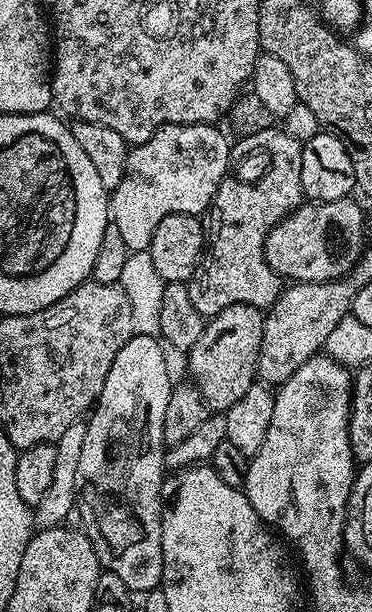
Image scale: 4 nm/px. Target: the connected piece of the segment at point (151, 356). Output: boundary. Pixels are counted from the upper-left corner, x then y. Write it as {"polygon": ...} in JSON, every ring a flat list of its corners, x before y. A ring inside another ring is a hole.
{"polygon":[[134,335,130,341,123,343,123,348,119,350,119,355,115,355,115,363,111,363,111,371,107,371,107,383,103,383,103,391,97,397,97,404,93,406,91,412,87,417,87,427,86,427,86,439,83,442,83,451,79,460,78,475,77,480,79,482,79,513,81,509,81,521,85,526,83,526,83,532,86,537,91,539,91,543,95,547,95,555,99,559,102,570,104,572,113,572,115,575,123,579,123,583,132,590,134,594,144,595,149,592,151,589,158,588,161,583,161,576,163,575,163,543,161,542,161,515,163,512,163,497,161,501,161,484,165,481,165,476,167,476,167,470,165,468,165,436,163,435,163,415,167,415,167,403,171,399,173,394,174,382,169,381,169,365,165,362,165,353,167,354,167,349,164,344,157,337,148,337,147,335]]}

